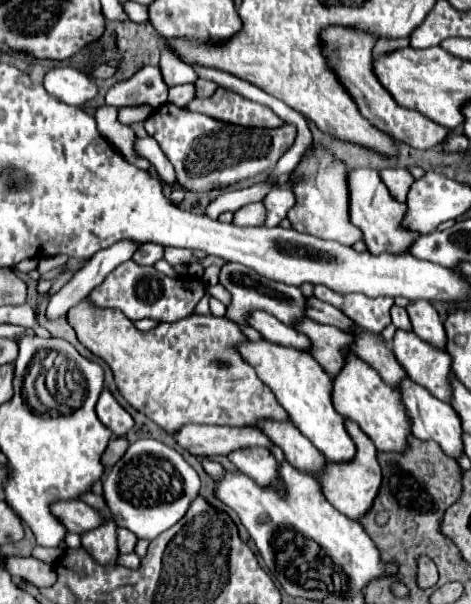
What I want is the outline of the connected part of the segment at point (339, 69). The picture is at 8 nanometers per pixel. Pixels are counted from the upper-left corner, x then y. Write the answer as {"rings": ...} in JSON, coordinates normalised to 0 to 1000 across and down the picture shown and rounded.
{"rings":[[[696,43],[696,50],[684,53],[684,86],[692,89],[709,123],[718,123],[718,132],[726,136],[726,142],[739,149],[743,162],[752,162],[760,185],[777,199],[786,199],[790,209],[798,209],[803,215],[887,248],[926,242],[930,235],[947,232],[951,215],[943,209],[921,205],[917,199],[904,199],[904,192],[896,192],[892,185],[845,175],[837,162],[811,146],[811,139],[790,119],[790,76],[794,73],[798,73],[794,56],[769,56],[769,50],[752,50],[752,46]]]}

